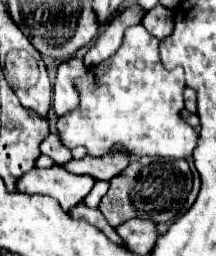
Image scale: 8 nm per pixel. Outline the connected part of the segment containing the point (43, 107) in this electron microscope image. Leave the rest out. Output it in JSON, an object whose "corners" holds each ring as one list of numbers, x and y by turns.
{"corners":[[38,59,38,61,40,61,40,81,32,89,16,89,16,95,22,103,22,107,32,109,34,113,38,113,38,117,46,119,50,105,52,105,52,87,50,87,48,73,46,73,42,59]]}

